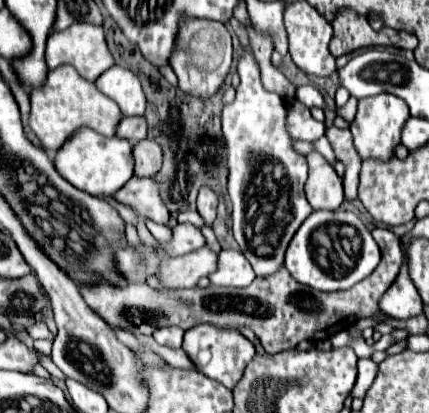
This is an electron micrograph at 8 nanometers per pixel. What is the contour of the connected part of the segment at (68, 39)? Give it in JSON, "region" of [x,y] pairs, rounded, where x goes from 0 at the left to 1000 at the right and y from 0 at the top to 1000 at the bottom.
{"region":[[[172,56],[168,65],[149,75],[121,75],[107,109],[107,153],[117,167],[131,167],[140,157],[168,157],[196,191],[224,196],[247,167],[266,157],[266,138],[247,109],[242,65],[214,61],[214,56]]]}

